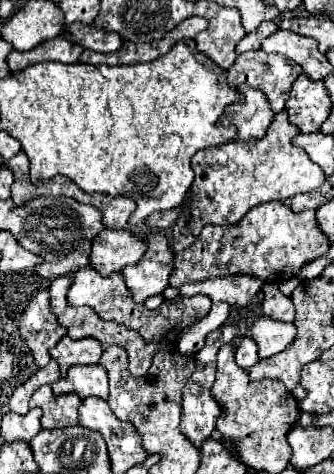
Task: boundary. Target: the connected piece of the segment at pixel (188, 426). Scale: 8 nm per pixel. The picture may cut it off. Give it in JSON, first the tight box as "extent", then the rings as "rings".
{"extent":[180,326,238,448],"rings":[[[222,326],[216,332],[210,332],[206,336],[206,346],[194,356],[196,370],[182,390],[182,424],[180,424],[180,428],[182,428],[182,434],[186,434],[190,438],[190,442],[198,448],[212,436],[216,418],[220,416],[220,408],[210,396],[210,388],[214,384],[214,374],[216,374],[216,352],[220,350],[220,346],[230,344],[236,338],[236,334],[238,334],[236,326]]]}

